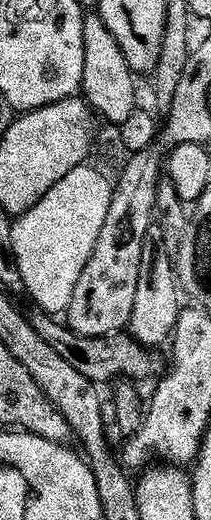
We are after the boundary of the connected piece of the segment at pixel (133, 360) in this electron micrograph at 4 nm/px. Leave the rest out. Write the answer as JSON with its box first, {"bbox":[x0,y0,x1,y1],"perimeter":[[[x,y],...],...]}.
{"bbox":[29,311,161,384],"perimeter":[[[35,311],[29,317],[29,322],[48,345],[52,346],[58,355],[95,384],[103,384],[110,380],[144,380],[152,374],[161,373],[160,364],[149,349],[143,347],[134,337],[125,333],[114,333],[110,336],[78,336],[62,322],[56,324],[55,317],[44,311]]]}

